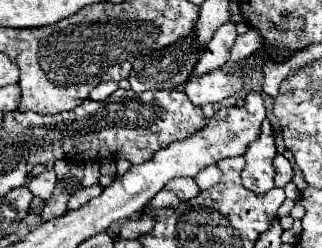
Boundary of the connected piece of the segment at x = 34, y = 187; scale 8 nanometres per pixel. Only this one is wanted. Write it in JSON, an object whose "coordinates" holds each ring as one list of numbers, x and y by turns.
{"coordinates":[[46,170,46,172,38,174,36,178,32,178,30,184,28,184,28,188,30,188,30,192,32,192,34,196,40,196,42,200,48,200,48,196,50,196,52,190,54,190,54,184,56,184,56,174,54,174,54,170]]}

